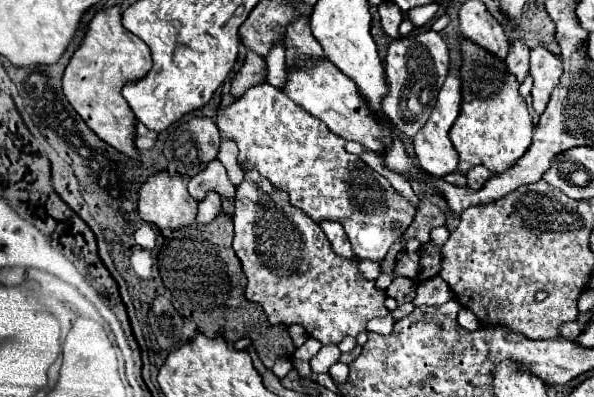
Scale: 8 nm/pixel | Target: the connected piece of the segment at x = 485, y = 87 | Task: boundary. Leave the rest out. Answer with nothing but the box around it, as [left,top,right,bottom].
[449,38,533,174]

